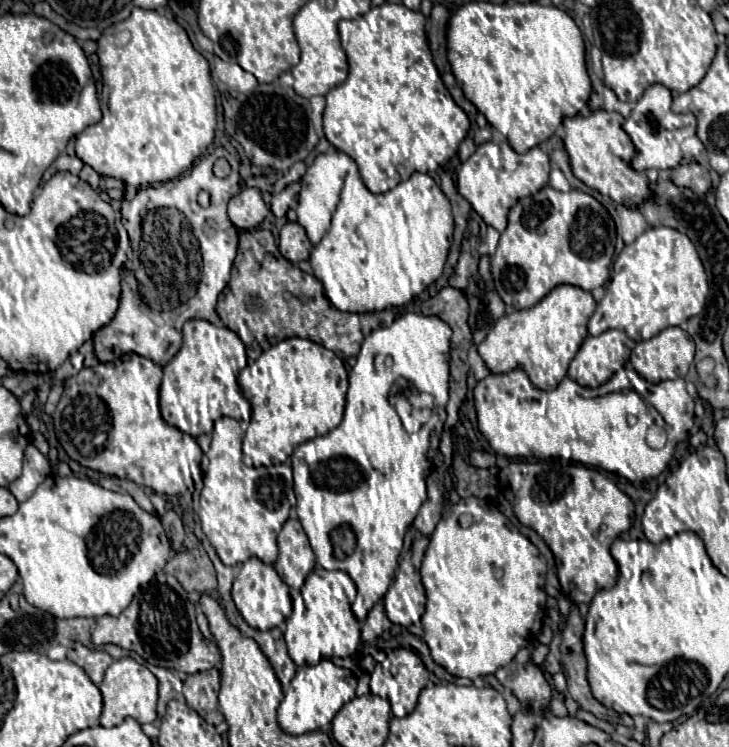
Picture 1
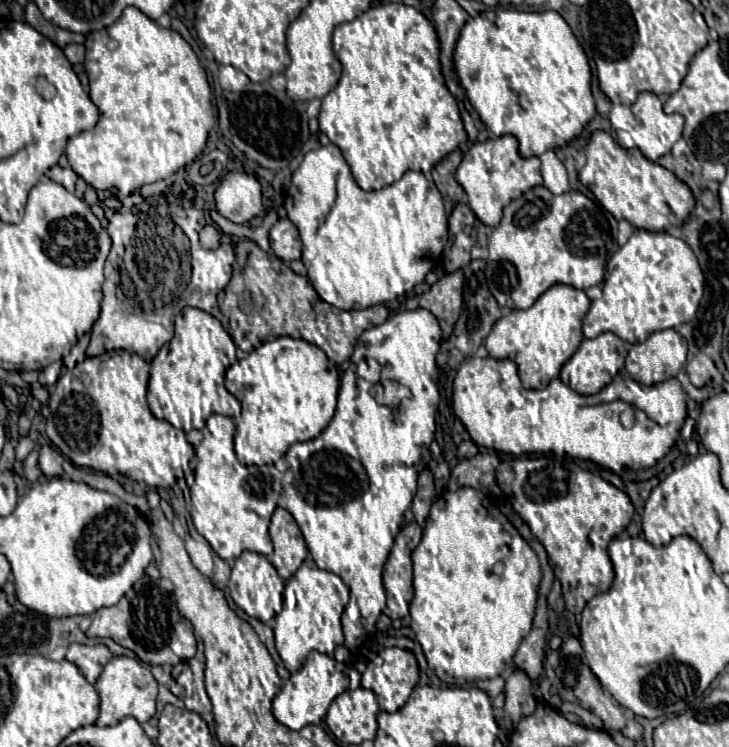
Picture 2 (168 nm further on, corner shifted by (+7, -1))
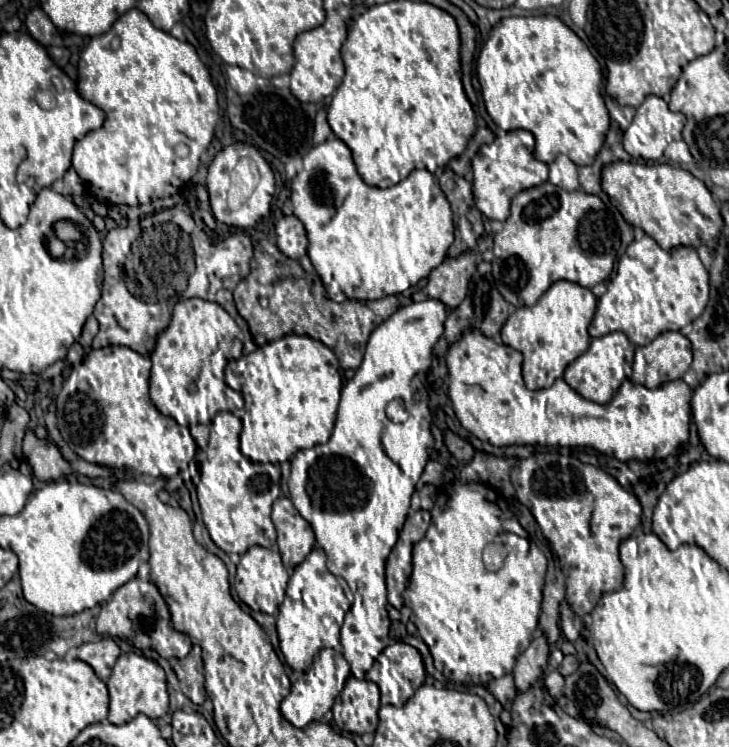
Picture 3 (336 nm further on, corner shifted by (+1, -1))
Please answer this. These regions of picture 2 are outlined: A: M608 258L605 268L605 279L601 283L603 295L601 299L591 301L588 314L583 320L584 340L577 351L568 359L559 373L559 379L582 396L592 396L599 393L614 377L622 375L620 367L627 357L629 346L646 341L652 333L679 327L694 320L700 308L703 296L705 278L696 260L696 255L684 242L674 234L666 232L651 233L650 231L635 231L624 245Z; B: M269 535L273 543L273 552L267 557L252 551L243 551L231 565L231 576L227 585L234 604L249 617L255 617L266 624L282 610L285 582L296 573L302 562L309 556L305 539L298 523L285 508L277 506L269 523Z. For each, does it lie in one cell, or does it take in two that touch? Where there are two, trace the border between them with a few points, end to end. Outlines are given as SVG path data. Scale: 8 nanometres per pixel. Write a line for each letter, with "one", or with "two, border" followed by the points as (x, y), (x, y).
A: two, border (585, 338), (598, 336), (602, 332), (608, 331), (615, 333), (630, 344)
B: two, border (268, 557), (278, 575), (285, 581)

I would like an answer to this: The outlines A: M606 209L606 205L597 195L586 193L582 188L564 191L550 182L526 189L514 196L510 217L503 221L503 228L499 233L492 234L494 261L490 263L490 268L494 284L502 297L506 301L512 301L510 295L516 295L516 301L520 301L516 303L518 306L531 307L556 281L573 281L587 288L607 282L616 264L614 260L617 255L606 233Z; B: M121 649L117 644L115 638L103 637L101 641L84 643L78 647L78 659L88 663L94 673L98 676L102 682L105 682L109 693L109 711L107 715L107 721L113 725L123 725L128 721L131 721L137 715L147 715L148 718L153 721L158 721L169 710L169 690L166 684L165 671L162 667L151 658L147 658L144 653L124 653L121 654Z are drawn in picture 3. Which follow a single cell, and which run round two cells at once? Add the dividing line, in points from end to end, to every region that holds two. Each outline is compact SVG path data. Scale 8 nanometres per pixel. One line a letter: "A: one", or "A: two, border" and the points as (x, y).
A: one
B: two, border (121, 654), (111, 667), (110, 674), (105, 682)

